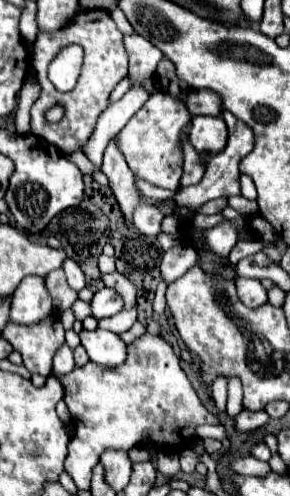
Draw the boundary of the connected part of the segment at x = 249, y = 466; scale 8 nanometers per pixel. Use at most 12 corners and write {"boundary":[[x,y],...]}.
{"boundary":[[254,456],[234,458],[232,470],[242,476],[266,478],[270,464]]}

